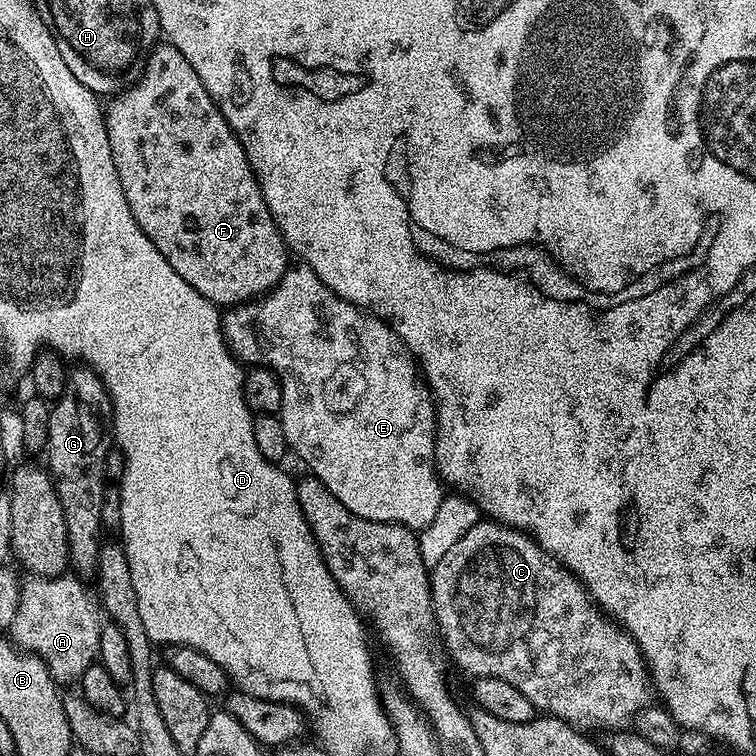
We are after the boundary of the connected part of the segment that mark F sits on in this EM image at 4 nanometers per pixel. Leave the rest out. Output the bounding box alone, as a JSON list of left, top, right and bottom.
[104,42,290,306]

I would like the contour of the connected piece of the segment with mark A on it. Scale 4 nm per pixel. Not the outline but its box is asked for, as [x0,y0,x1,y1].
[10,574,102,686]

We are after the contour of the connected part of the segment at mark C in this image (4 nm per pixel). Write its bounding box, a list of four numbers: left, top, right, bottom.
[430,518,650,730]

